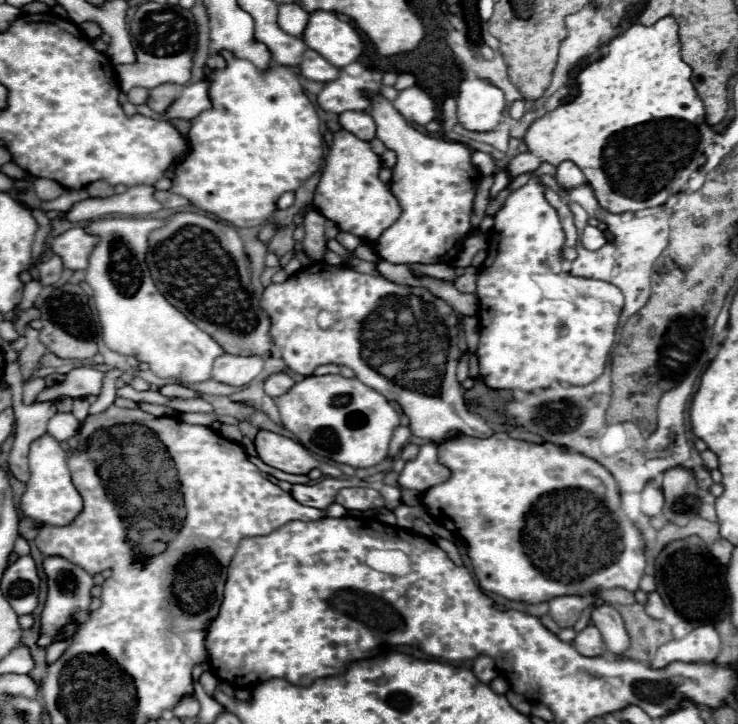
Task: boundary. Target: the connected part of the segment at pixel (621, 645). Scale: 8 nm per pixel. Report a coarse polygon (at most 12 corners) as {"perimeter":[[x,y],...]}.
{"perimeter":[[610,604],[592,612],[608,652],[618,658],[630,646],[624,620]]}

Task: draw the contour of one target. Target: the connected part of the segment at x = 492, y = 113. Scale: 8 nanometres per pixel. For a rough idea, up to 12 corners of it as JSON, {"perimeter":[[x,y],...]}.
{"perimeter":[[486,80],[460,84],[458,122],[490,132],[506,108],[502,90]]}

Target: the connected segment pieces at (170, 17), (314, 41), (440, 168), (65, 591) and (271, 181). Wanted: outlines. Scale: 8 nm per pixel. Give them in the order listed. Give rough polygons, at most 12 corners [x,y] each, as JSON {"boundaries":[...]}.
{"boundaries":[[[144,2],[130,22],[136,62],[120,90],[190,80],[190,10]],[[312,12],[302,40],[336,68],[362,52],[358,32]],[[376,92],[400,218],[372,248],[452,264],[480,182],[472,150],[412,128]],[[46,556],[40,636],[48,648],[70,620],[90,616],[94,580],[62,556]],[[204,66],[170,190],[236,228],[322,160],[290,68]]]}

